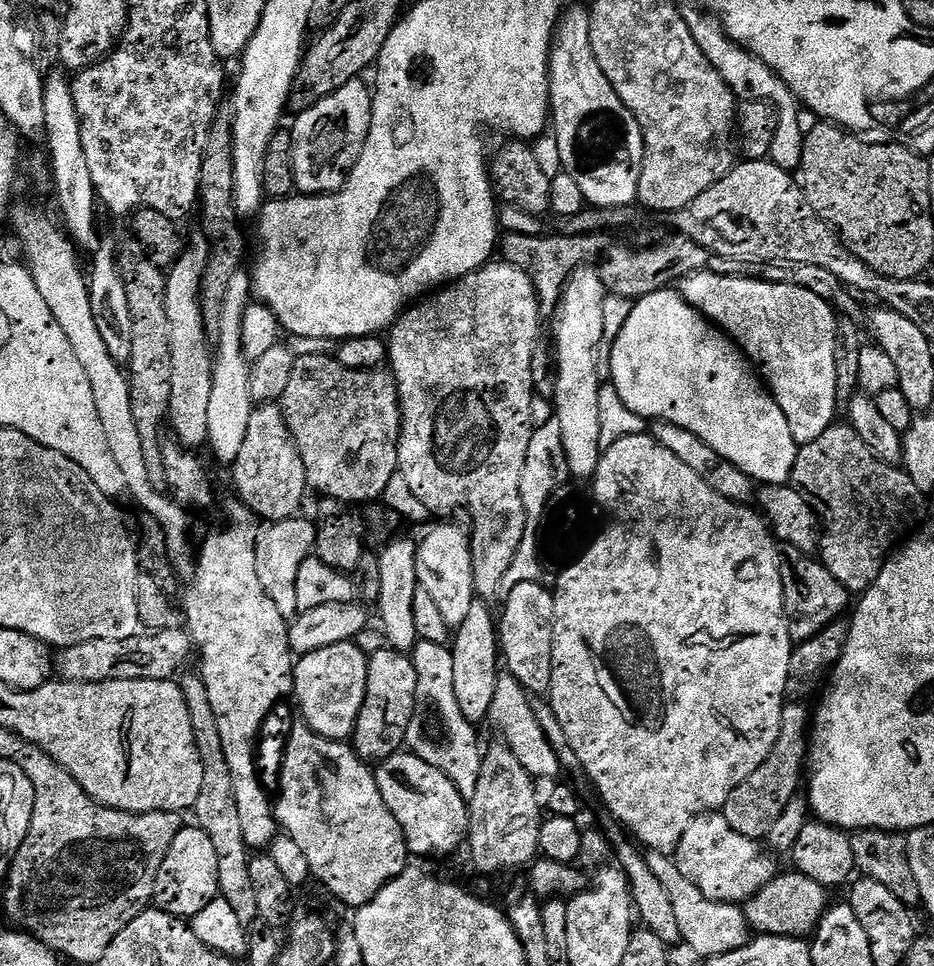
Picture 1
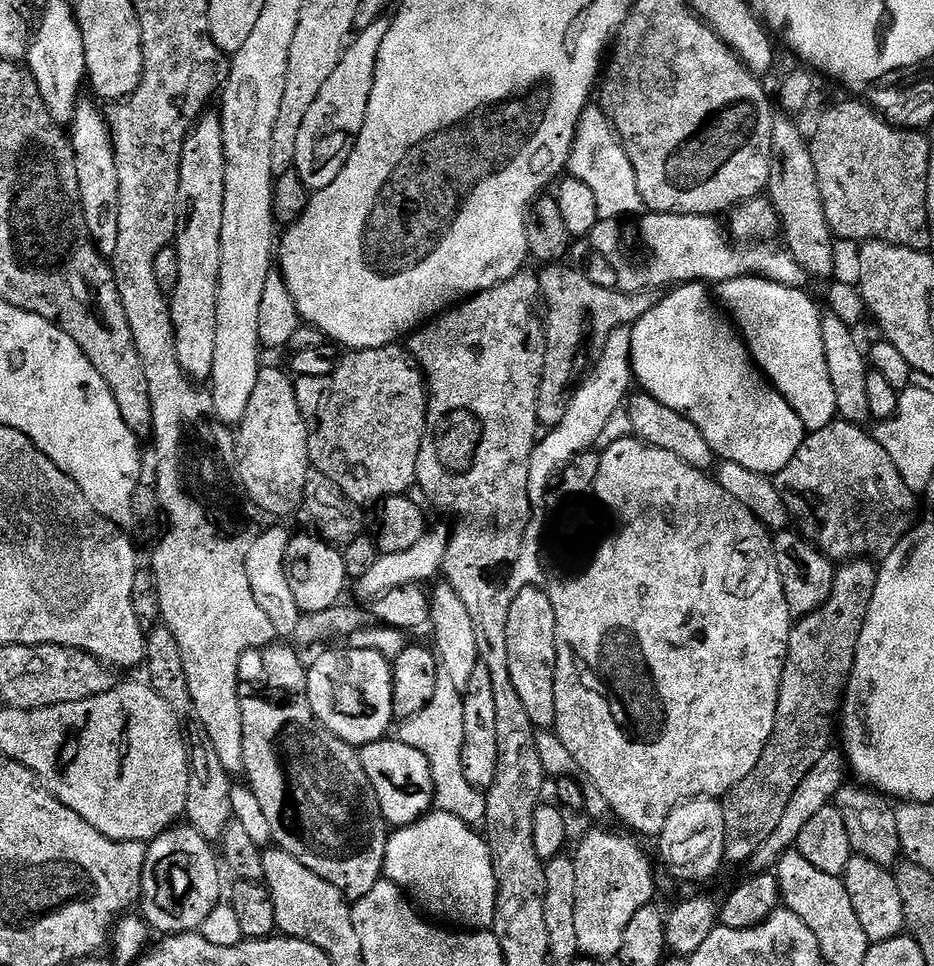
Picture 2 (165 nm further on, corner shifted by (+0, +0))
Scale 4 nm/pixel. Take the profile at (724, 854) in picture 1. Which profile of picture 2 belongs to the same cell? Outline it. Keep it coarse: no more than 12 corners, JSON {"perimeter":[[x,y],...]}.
{"perimeter":[[685,800],[660,856],[680,880],[708,880],[724,858],[724,806]]}

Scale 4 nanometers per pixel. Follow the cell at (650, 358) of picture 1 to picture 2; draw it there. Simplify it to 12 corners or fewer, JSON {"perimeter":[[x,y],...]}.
{"perimeter":[[700,282],[632,329],[632,374],[717,457],[775,477],[806,429]]}

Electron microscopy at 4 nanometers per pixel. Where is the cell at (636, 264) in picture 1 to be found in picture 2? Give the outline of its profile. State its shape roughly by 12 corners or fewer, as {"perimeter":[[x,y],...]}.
{"perimeter":[[576,268],[539,273],[544,365],[536,418],[566,418],[614,330],[655,291],[603,288]]}

